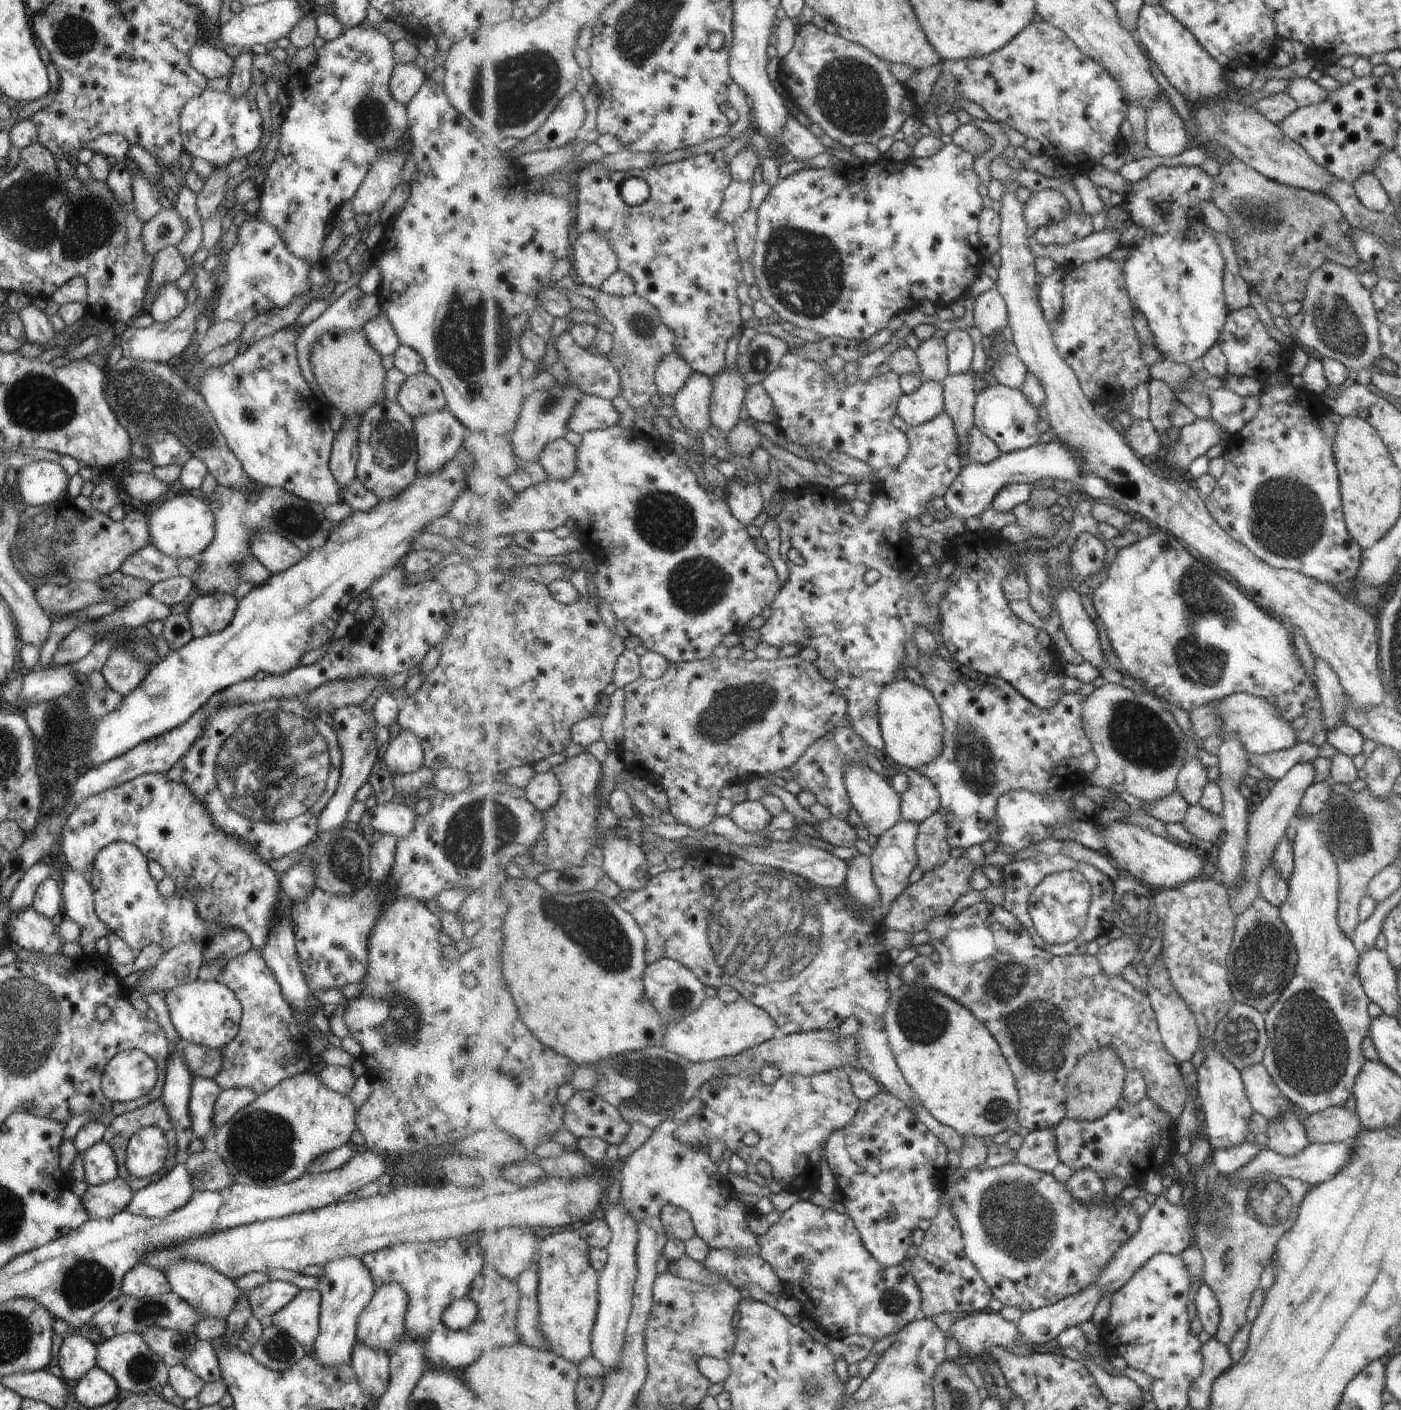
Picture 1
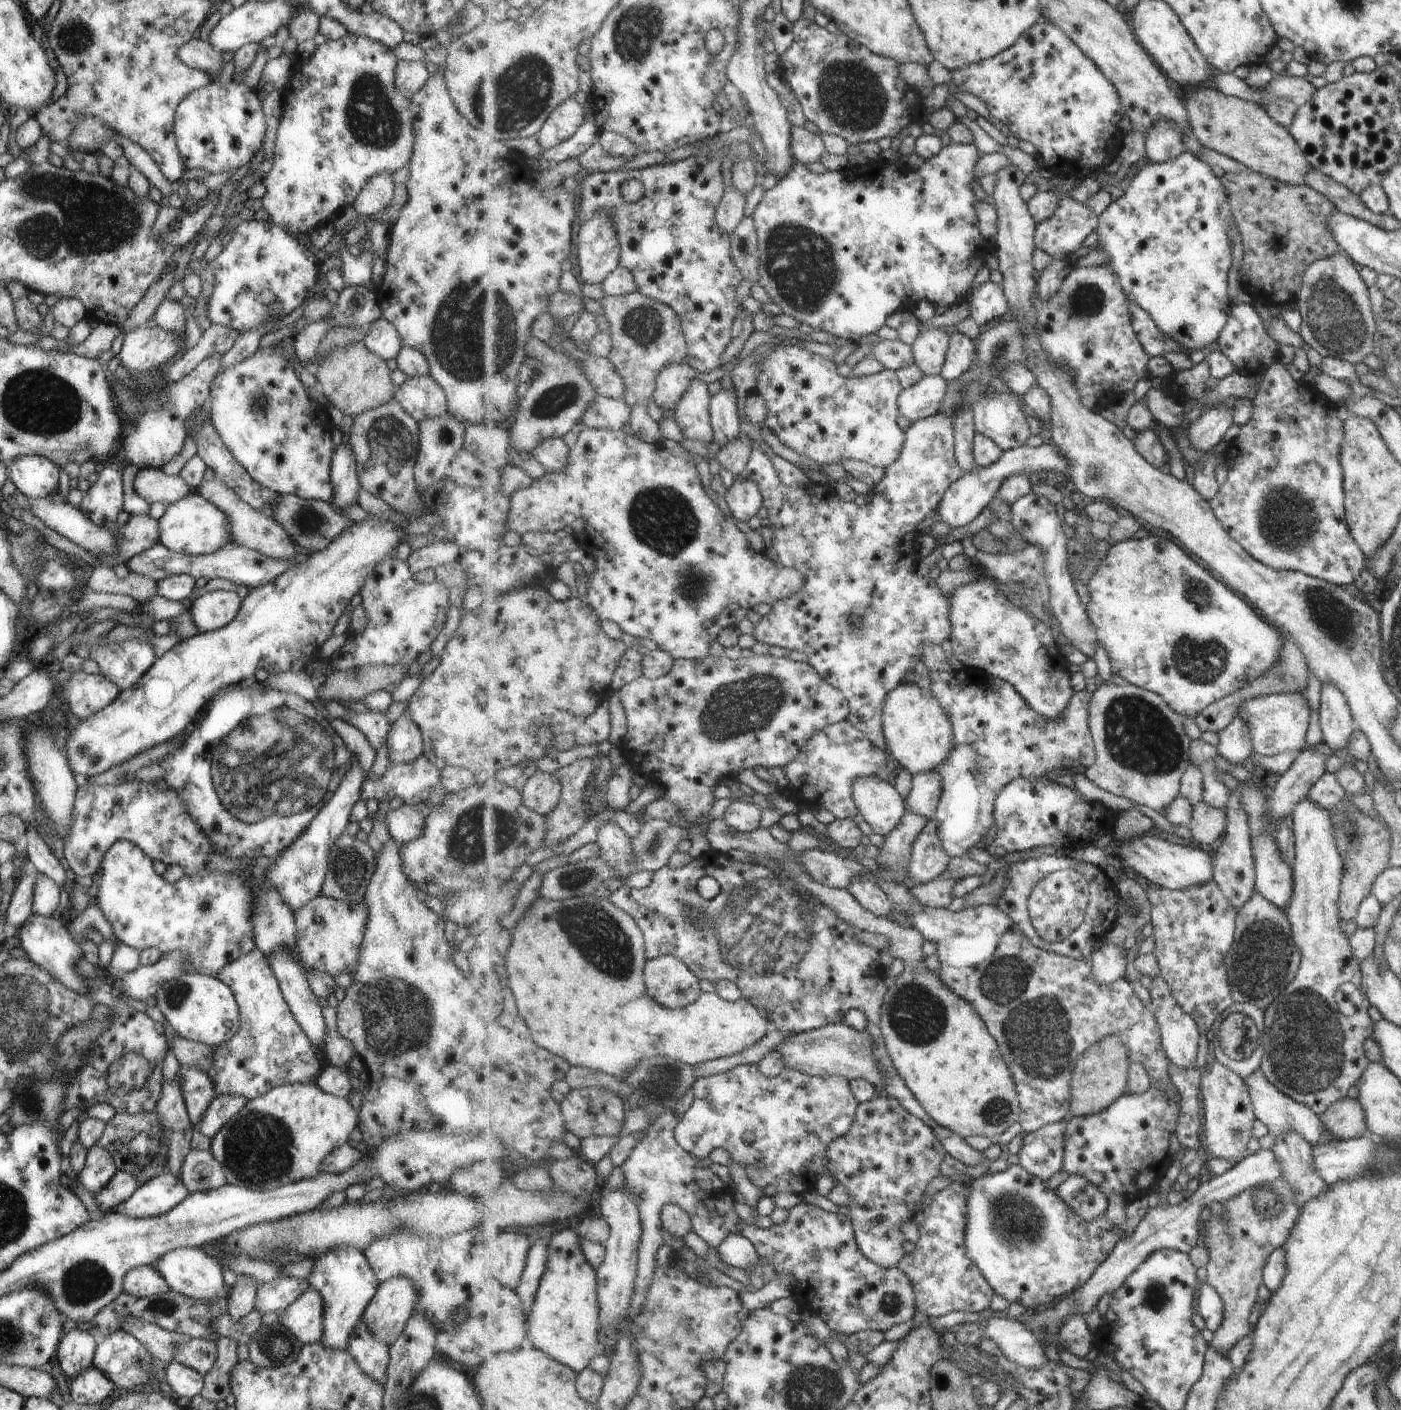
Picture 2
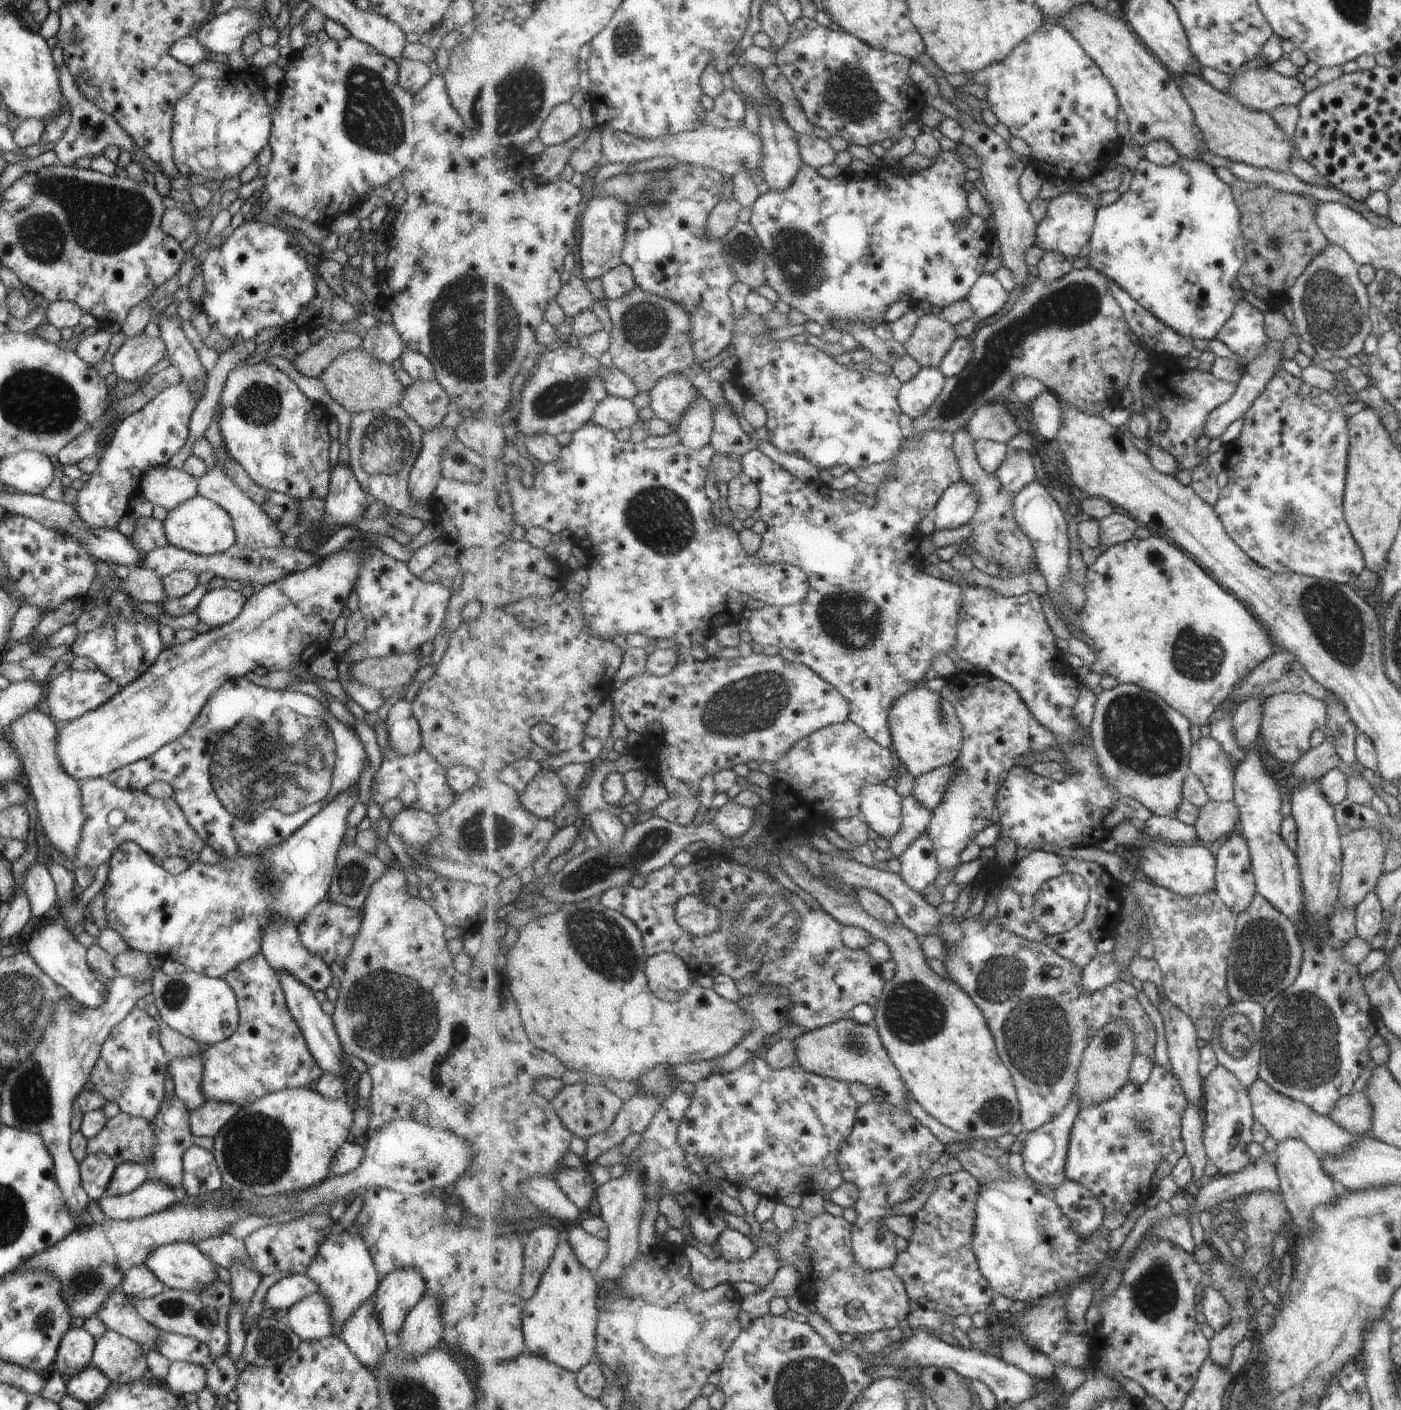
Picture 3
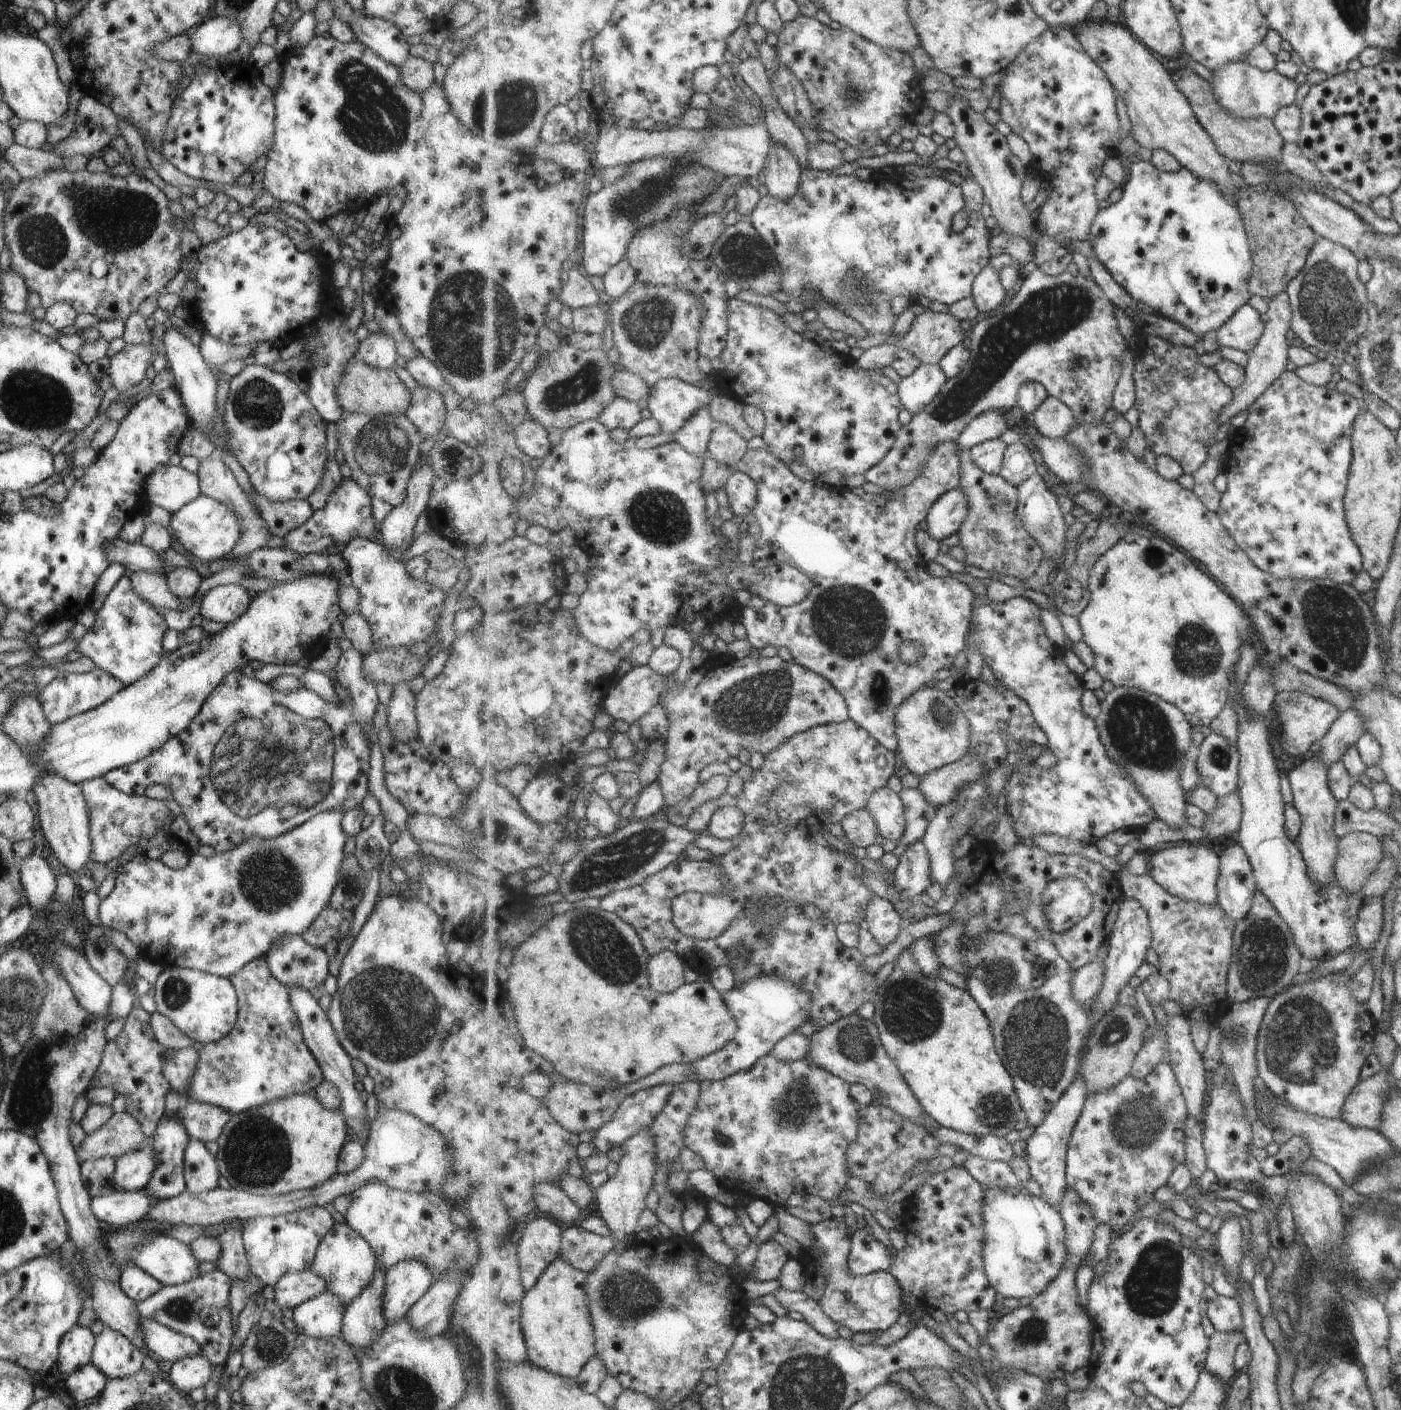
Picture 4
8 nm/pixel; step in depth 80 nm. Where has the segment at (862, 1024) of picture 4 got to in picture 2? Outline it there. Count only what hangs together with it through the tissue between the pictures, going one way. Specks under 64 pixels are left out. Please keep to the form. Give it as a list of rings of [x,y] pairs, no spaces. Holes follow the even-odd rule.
[[[843,1023],[827,1025],[814,1031],[789,1035],[774,1050],[780,1052],[784,1066],[809,1076],[841,1075],[848,1081],[864,1078],[876,1086],[879,1094],[885,1094],[882,1070],[874,1057],[874,1040],[867,1029],[853,1030]]]

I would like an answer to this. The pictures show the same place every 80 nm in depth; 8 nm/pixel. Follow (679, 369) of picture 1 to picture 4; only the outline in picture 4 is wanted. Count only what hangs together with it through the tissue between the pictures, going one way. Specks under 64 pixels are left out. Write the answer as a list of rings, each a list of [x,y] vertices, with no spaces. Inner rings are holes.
[[[671,377],[660,380],[648,399],[648,408],[665,433],[675,434],[703,407],[709,407],[712,396],[709,391]]]

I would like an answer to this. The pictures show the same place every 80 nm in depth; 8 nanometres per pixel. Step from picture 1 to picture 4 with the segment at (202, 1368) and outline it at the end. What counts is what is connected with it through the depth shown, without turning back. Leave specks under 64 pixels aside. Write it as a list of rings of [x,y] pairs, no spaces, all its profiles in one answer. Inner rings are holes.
[[[140,1317],[140,1329],[147,1350],[160,1360],[175,1362],[184,1356],[201,1354],[201,1349],[195,1340],[183,1336],[170,1328],[164,1327],[151,1319]]]

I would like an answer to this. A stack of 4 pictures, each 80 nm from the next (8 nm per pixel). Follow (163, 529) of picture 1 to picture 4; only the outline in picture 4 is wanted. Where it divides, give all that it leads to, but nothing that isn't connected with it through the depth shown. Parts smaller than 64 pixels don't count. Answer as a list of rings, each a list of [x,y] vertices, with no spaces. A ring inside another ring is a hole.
[[[199,494],[193,499],[170,513],[167,530],[172,540],[177,540],[190,556],[201,561],[212,561],[225,557],[237,542],[240,526],[233,511],[229,511],[224,504]]]

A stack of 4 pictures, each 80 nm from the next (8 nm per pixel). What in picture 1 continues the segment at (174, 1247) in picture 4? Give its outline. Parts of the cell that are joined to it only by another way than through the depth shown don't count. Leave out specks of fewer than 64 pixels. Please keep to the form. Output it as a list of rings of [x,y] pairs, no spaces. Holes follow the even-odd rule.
[[[179,1259],[165,1270],[170,1290],[182,1298],[202,1317],[225,1319],[235,1306],[236,1300],[243,1290],[238,1288],[231,1279],[218,1273],[209,1265],[204,1265],[193,1259]]]

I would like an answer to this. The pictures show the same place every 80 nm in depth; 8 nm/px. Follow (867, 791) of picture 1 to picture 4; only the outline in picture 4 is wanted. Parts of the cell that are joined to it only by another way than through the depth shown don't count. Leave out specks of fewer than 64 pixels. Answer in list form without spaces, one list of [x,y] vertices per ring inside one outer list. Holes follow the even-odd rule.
[[[885,787],[875,791],[866,808],[876,820],[879,834],[898,842],[906,831],[906,808],[899,792]]]

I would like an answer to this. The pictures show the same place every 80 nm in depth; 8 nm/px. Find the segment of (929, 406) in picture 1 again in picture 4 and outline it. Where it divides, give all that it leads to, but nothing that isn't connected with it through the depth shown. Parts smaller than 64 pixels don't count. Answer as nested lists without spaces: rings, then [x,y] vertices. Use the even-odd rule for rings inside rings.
[[[941,365],[921,366],[910,376],[898,383],[899,396],[904,408],[912,412],[913,416],[919,414],[926,406],[929,406],[948,381],[946,372]]]

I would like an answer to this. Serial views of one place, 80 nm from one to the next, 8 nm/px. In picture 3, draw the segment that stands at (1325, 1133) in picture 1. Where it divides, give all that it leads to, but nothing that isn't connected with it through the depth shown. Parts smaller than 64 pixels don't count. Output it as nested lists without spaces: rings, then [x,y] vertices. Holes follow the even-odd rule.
[[[1363,1090],[1342,1096],[1329,1111],[1327,1118],[1349,1134],[1367,1134],[1370,1130],[1371,1107],[1369,1099]]]

